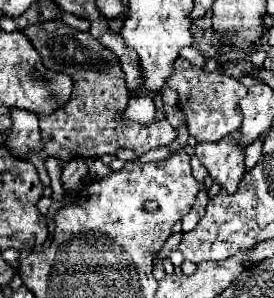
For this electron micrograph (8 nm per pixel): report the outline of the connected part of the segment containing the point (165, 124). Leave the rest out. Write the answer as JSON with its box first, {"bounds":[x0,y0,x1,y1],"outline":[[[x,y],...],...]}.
{"bounds":[24,21,176,187],"outline":[[[50,21],[38,23],[24,29],[28,39],[32,41],[34,49],[40,53],[44,67],[62,71],[72,77],[74,89],[70,99],[56,107],[54,113],[38,115],[40,119],[40,133],[42,133],[42,149],[30,151],[24,159],[38,167],[40,181],[48,187],[50,177],[44,167],[48,157],[56,157],[62,161],[72,161],[78,157],[94,159],[104,153],[116,153],[118,149],[132,149],[138,155],[148,153],[160,145],[168,145],[176,139],[176,129],[165,119],[153,125],[142,125],[136,121],[124,119],[124,109],[128,105],[128,89],[124,71],[120,67],[120,59],[108,51],[108,47],[100,45],[88,31],[76,31],[64,21]]]}

